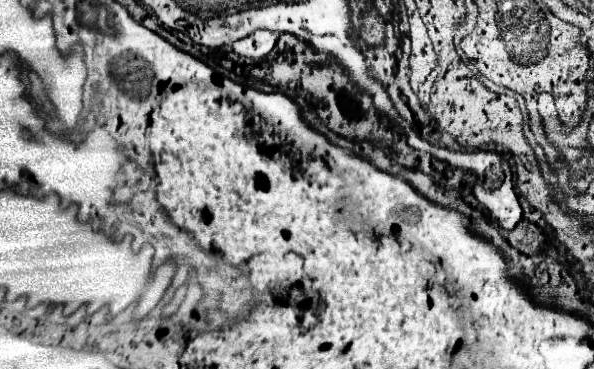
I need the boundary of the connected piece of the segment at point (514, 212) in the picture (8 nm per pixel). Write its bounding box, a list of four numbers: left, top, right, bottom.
[474,160,522,230]

